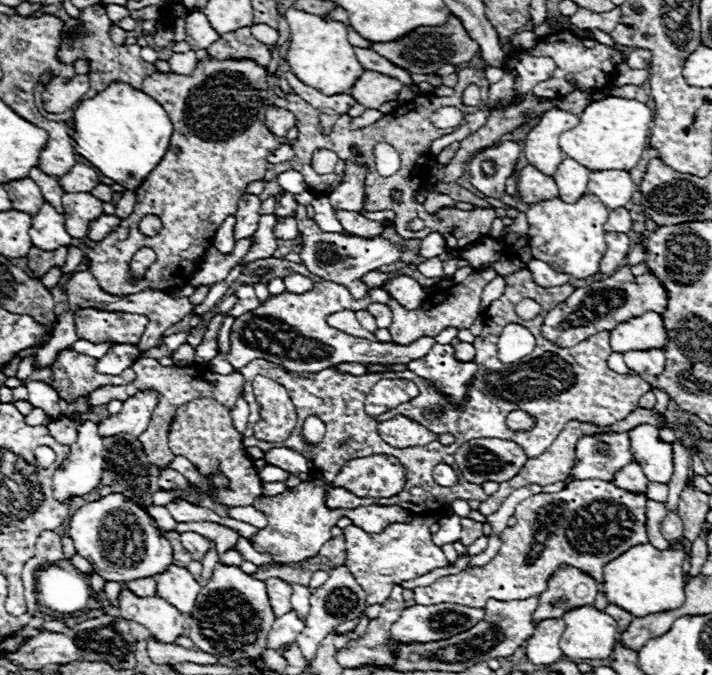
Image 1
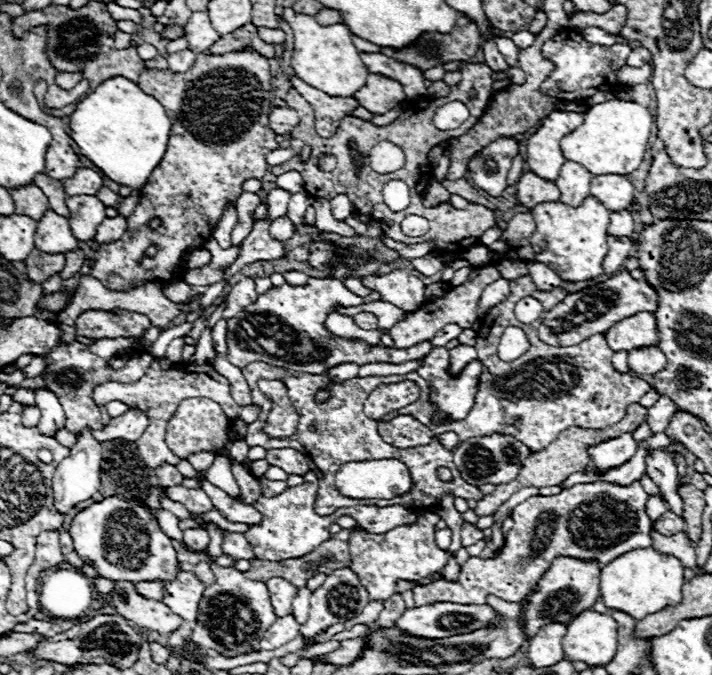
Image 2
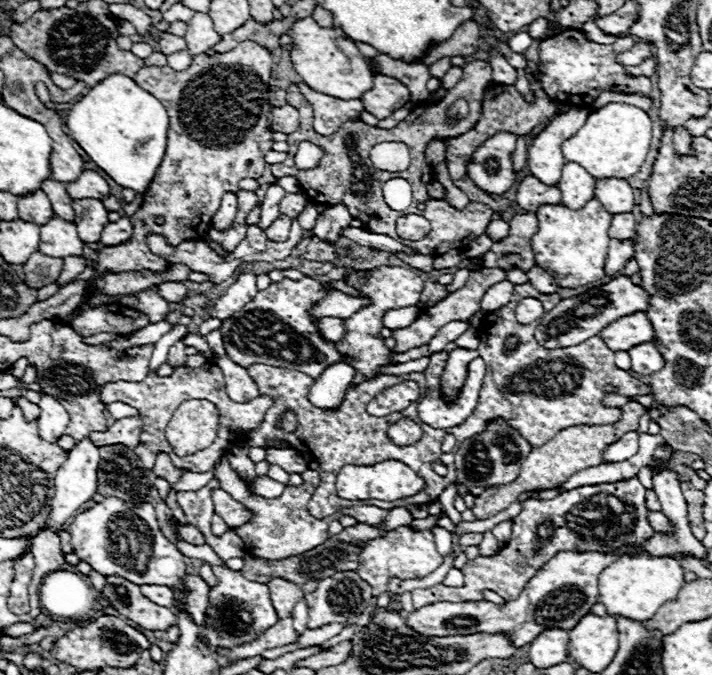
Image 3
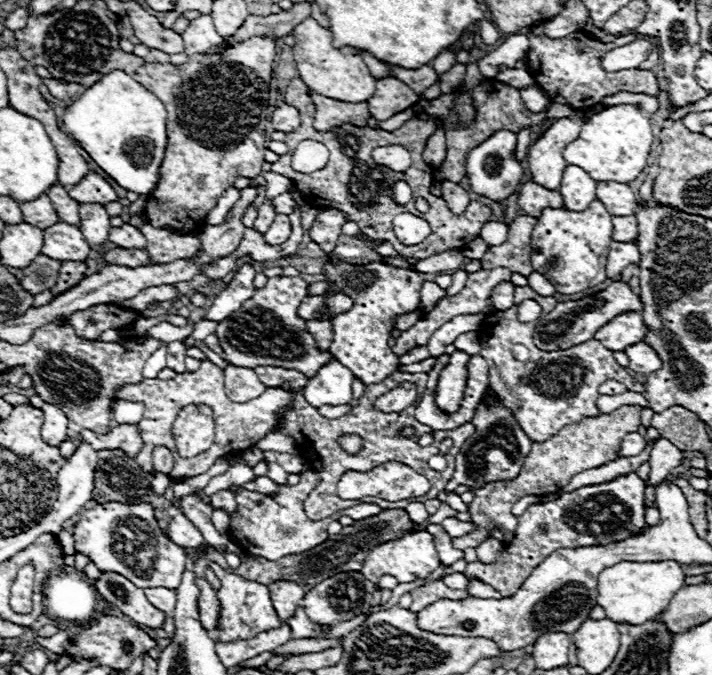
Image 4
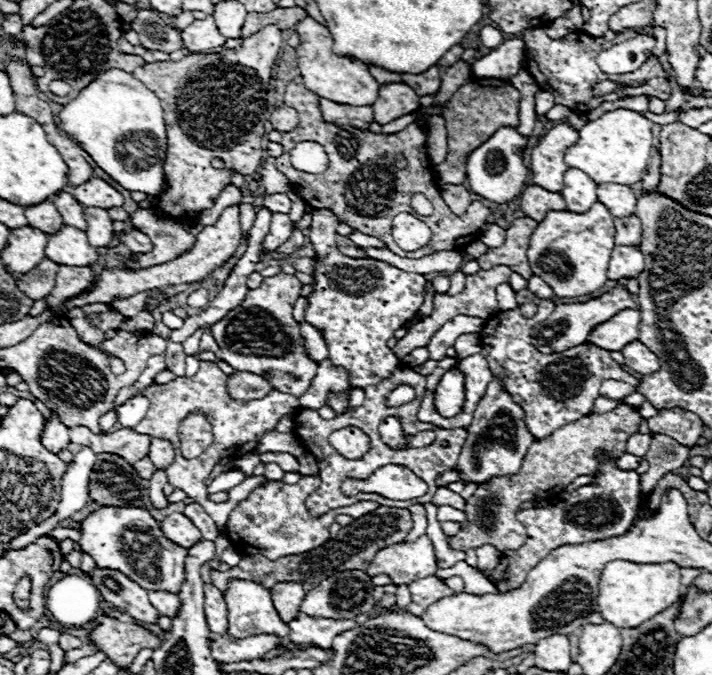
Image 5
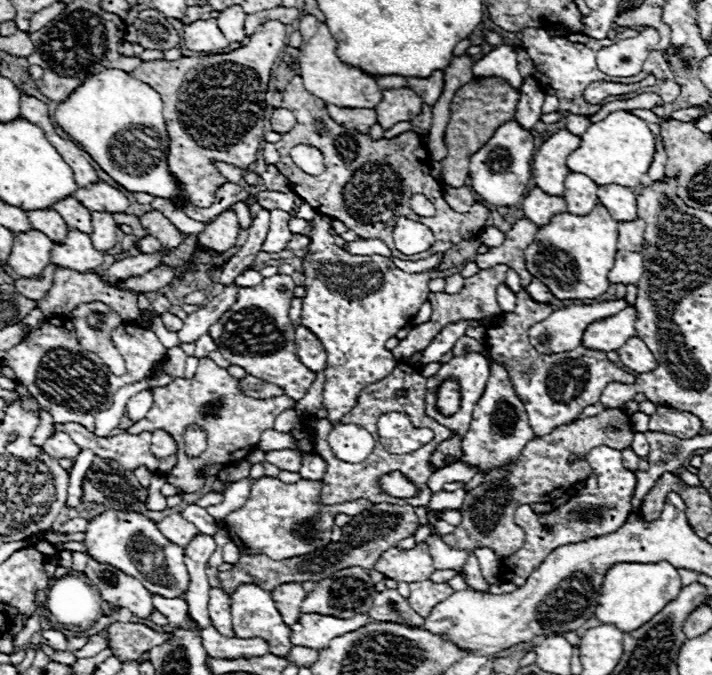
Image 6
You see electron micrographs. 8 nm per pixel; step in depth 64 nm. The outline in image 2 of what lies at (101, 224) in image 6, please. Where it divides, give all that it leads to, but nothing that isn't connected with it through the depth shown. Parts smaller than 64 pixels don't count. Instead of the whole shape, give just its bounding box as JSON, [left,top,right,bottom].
[66,196,106,240]

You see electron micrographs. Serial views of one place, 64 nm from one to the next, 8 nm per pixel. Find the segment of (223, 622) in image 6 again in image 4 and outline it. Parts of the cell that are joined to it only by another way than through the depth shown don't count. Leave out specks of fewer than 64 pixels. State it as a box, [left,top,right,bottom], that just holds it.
[196,578,220,630]

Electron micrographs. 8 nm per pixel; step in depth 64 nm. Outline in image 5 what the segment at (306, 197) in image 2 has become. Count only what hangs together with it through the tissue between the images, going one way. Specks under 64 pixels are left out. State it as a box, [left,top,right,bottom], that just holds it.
[266,193,292,214]

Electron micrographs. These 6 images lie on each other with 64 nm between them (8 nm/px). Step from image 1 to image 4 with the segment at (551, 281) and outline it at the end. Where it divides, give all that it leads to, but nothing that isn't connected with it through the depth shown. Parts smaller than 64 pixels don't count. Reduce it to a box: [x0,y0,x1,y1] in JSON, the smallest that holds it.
[528,272,556,296]

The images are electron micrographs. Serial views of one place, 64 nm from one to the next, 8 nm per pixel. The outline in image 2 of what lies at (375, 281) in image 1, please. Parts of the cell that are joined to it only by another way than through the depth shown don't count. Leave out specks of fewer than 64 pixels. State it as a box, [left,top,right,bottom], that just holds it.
[343,276,371,296]

